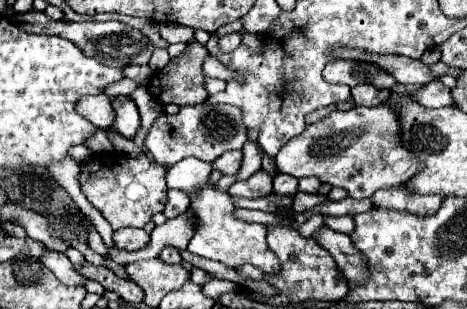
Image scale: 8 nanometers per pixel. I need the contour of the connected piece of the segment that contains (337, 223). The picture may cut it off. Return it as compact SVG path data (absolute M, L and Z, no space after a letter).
M326 216L326 226L342 234L352 234L354 218L352 216Z

